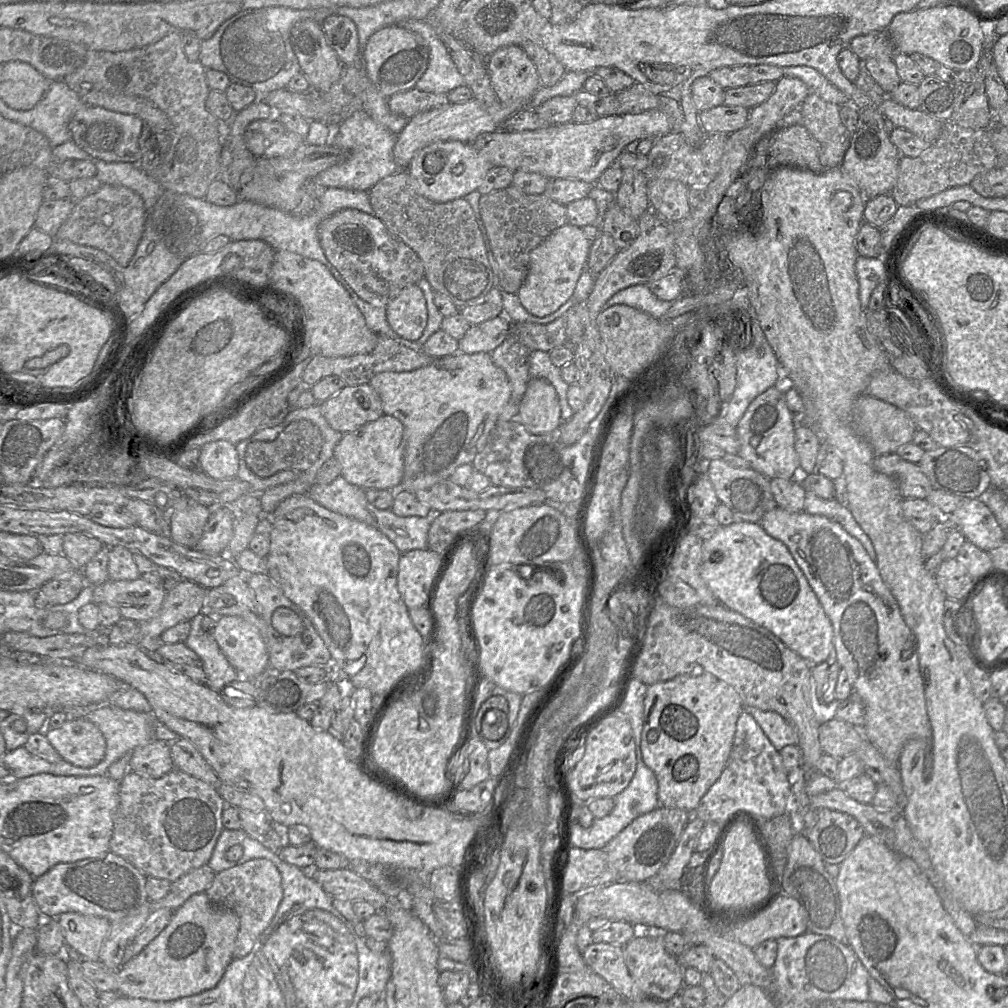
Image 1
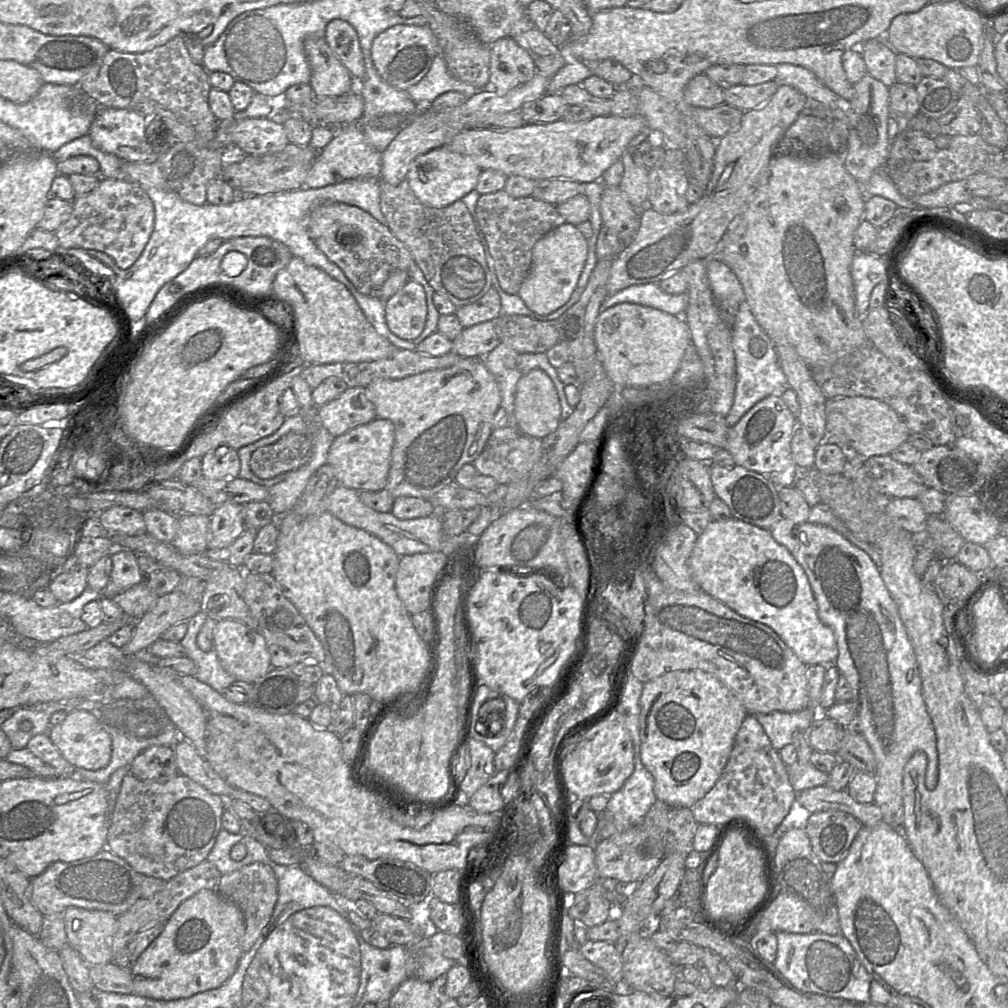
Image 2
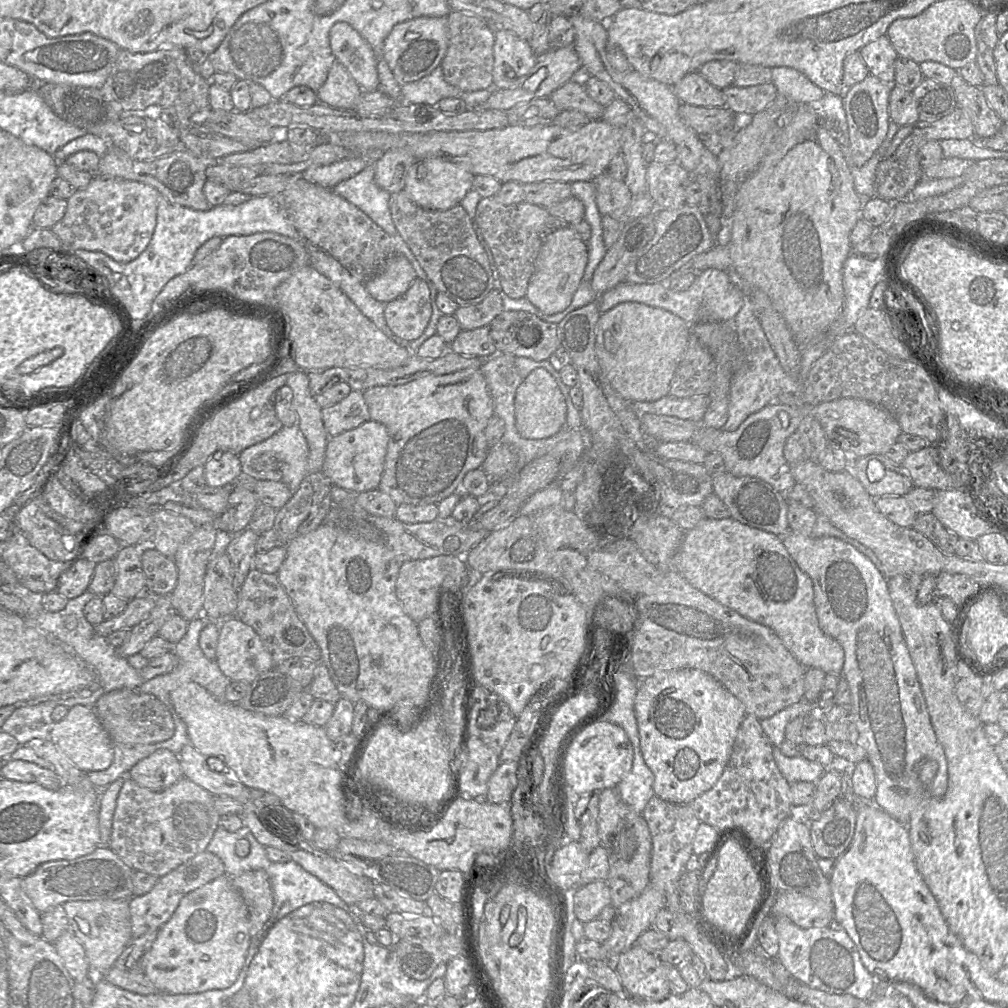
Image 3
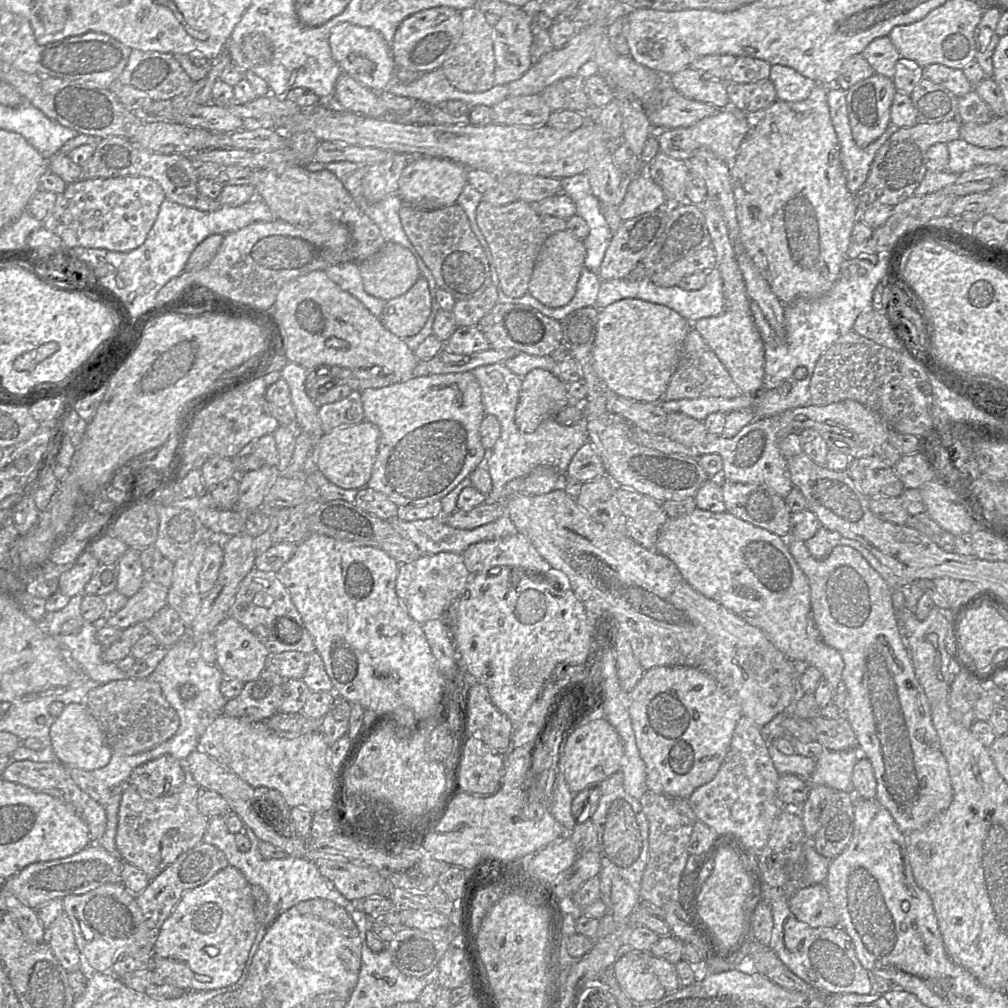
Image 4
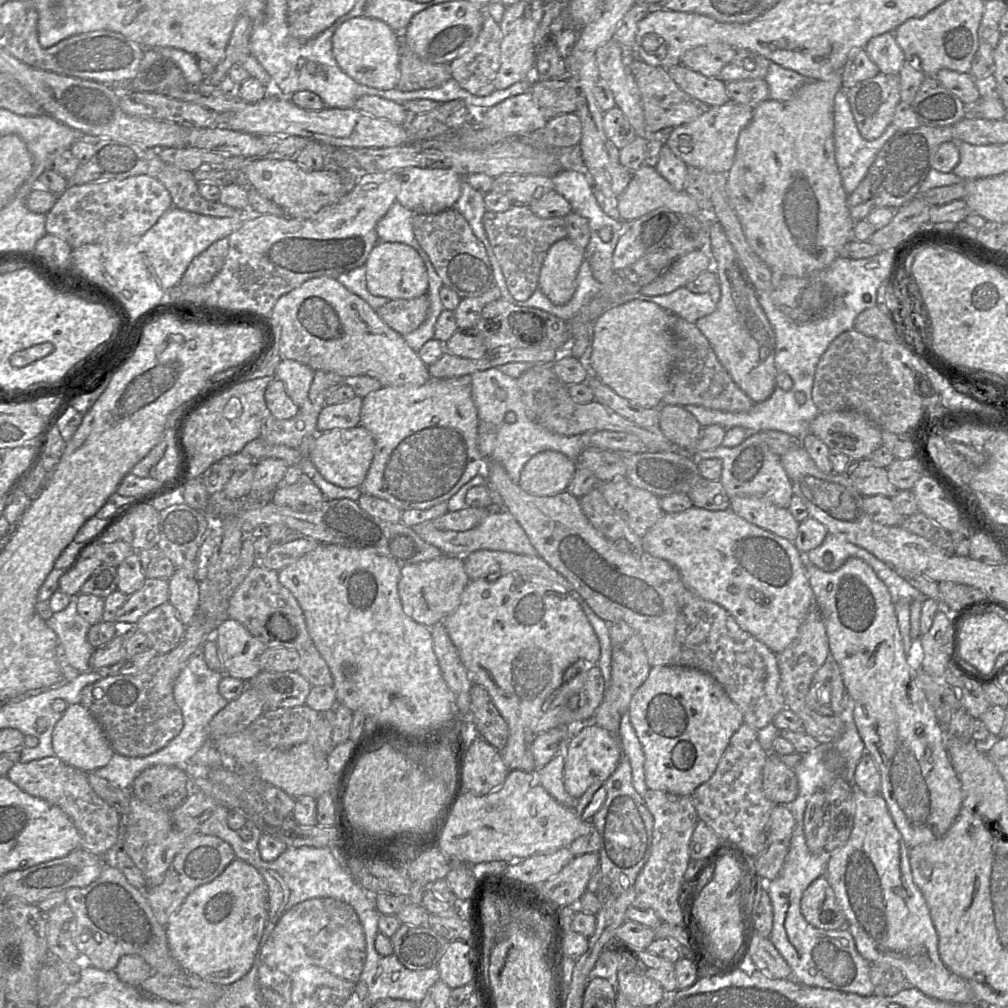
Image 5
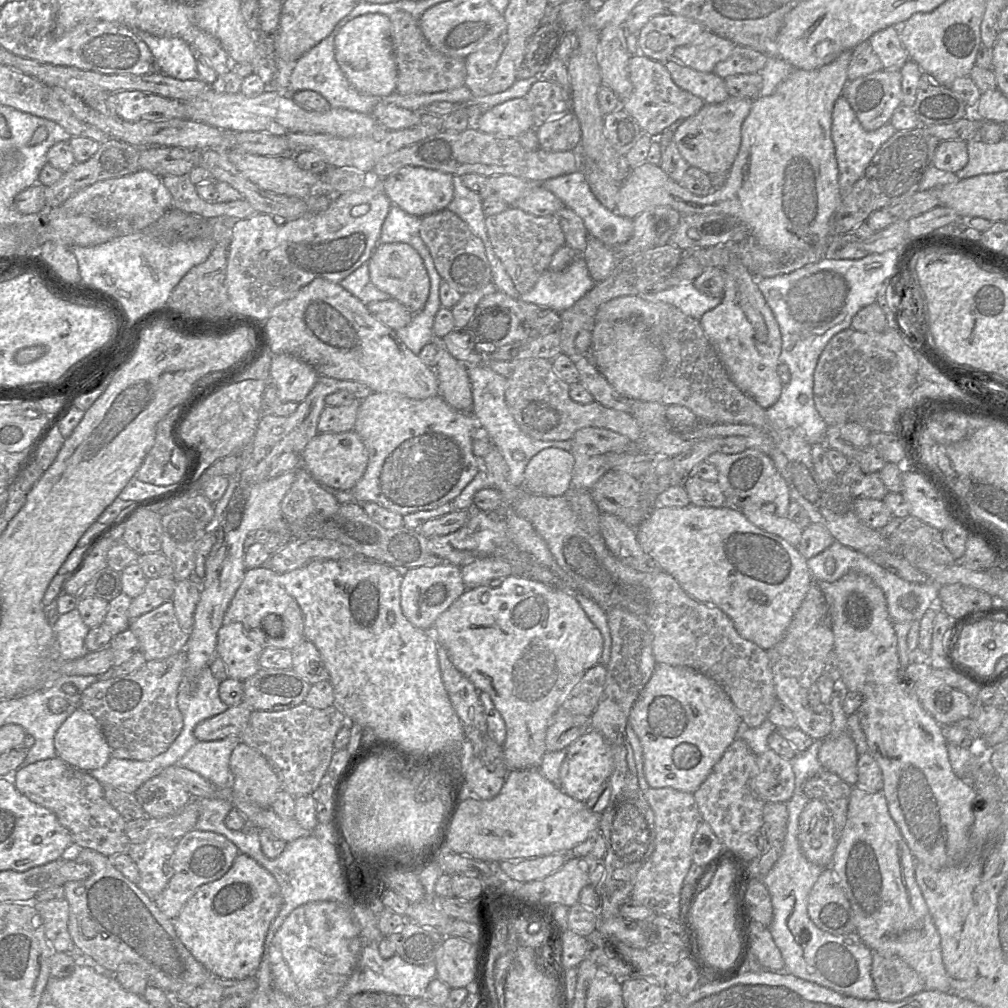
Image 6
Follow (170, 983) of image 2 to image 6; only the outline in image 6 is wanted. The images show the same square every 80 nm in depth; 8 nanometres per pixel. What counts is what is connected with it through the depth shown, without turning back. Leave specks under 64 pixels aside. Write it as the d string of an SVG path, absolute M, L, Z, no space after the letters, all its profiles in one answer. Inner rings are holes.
M240 853L223 877L196 890L174 919L174 927L183 945L212 975L241 980L254 976L257 971L268 929L282 903L274 876L254 859Z

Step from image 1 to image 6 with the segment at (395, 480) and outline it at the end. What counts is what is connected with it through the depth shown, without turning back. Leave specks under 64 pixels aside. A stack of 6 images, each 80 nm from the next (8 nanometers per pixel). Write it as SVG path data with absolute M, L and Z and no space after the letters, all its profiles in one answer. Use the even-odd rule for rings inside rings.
M354 431L318 433L301 453L303 467L320 485L351 491L363 476L368 464L368 452Z

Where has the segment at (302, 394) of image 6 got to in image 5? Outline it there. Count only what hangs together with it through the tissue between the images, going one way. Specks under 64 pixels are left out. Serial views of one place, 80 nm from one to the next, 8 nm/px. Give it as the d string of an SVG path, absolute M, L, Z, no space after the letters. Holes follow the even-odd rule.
M282 359L275 377L285 385L287 395L300 408L308 399L308 393L315 371L295 360Z

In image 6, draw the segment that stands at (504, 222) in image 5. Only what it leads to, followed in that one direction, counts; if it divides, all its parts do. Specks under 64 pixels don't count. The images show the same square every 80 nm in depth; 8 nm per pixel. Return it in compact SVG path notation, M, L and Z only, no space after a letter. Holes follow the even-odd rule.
M519 208L485 218L486 232L496 255L513 281L519 294L530 291L558 249L566 245L565 235L556 216L538 217Z

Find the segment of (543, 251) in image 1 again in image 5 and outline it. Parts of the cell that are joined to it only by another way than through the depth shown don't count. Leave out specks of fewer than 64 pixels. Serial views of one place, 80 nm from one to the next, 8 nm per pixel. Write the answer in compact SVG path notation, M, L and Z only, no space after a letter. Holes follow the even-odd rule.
M567 237L554 243L541 266L538 288L555 305L571 300L585 252Z

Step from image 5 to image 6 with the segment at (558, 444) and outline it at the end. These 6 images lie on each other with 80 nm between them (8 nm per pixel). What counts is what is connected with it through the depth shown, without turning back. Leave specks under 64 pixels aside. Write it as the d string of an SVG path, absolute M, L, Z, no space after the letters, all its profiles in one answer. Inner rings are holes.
M492 361L488 364L467 366L473 396L472 415L476 424L484 427L490 436L492 444L502 454L509 467L508 481L514 486L523 486L524 471L533 456L547 448L559 448L571 452L572 439L566 441L536 440L525 434L509 411L505 400L507 378L515 368L515 363L509 361ZM521 450L525 453L524 460L516 461L513 453Z

